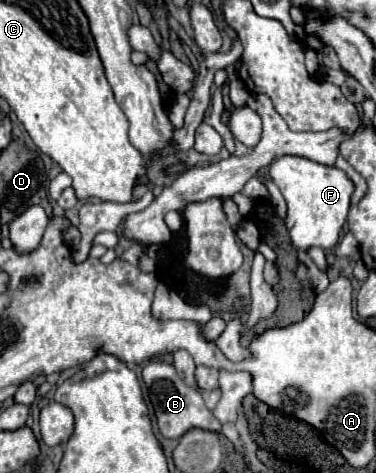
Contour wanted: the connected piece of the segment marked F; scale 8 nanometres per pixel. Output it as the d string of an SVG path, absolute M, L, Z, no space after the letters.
M281 156L273 160L269 166L269 176L279 186L287 202L285 226L289 230L291 244L297 250L307 250L309 246L319 246L323 250L333 248L339 242L339 234L351 208L355 184L349 180L349 176L335 166L317 164L301 156Z

